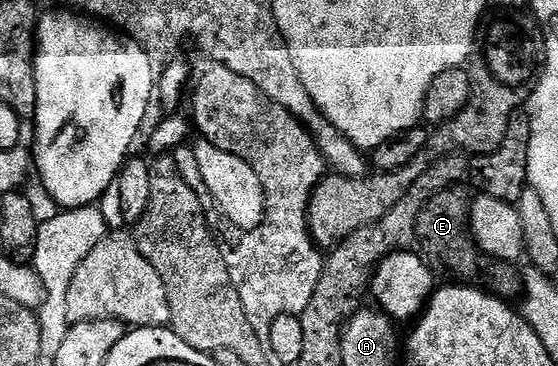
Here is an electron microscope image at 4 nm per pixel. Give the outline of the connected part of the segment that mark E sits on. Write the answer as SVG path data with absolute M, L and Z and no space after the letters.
M464 185L448 187L442 193L430 197L426 205L422 205L422 213L418 213L418 225L416 226L416 243L421 256L437 272L449 275L449 280L459 281L461 284L469 287L479 287L481 291L488 292L489 295L495 295L496 298L505 301L516 301L521 298L524 290L524 276L511 263L504 262L503 259L493 259L492 256L484 254L481 251L475 239L472 238L472 229L468 226L468 215L472 211L473 196L468 195L469 188Z

